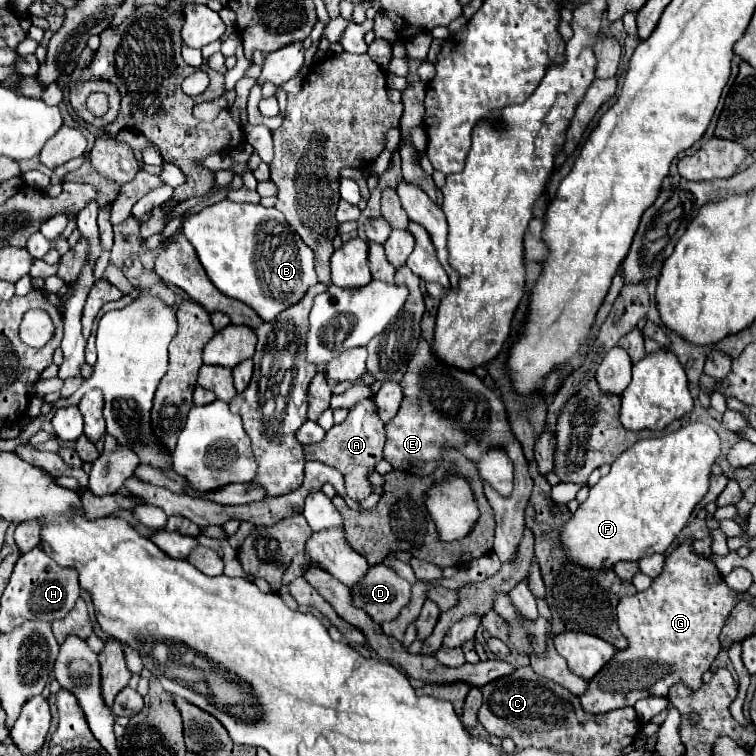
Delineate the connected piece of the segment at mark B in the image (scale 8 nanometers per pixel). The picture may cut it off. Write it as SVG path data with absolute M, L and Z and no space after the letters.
M224 199L216 205L206 207L204 211L200 211L196 215L190 215L184 221L182 233L194 245L194 249L198 253L198 259L200 259L202 267L206 269L210 281L224 295L228 295L232 299L238 299L238 301L246 303L248 307L252 307L256 311L256 315L266 323L274 321L280 311L284 311L292 303L300 301L304 297L304 293L308 291L308 287L312 287L318 281L316 271L314 271L312 249L306 247L300 241L300 237L296 237L294 229L288 225L284 215L274 207L266 209L260 203L256 203L256 205L252 205L252 203L234 203L230 199Z

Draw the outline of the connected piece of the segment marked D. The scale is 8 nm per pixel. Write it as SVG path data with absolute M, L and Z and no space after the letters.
M384 563L370 567L368 573L350 589L352 603L364 609L376 623L392 621L410 599L412 585L398 577Z

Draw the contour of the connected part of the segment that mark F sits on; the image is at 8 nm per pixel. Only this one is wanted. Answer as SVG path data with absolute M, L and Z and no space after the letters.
M690 423L674 433L658 439L640 439L634 447L624 451L612 471L590 487L590 495L580 503L578 511L562 527L562 545L568 553L568 561L584 569L614 569L620 561L638 563L642 557L664 553L676 535L684 529L692 509L706 495L710 485L710 467L720 453L720 437L704 423Z

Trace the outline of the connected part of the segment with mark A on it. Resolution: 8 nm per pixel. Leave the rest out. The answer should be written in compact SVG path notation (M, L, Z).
M362 399L350 409L344 423L334 425L320 443L306 445L304 447L304 457L308 461L320 461L324 465L330 465L330 467L338 469L344 477L346 493L354 501L362 501L372 493L372 485L368 483L366 475L374 469L376 461L382 459L384 441L386 441L384 423L380 421L380 417L376 413L376 405L372 403L372 399Z

